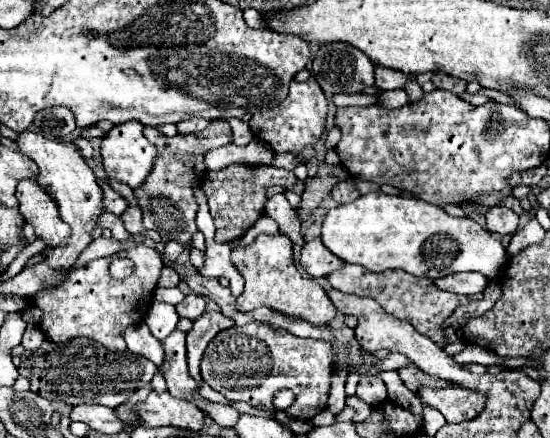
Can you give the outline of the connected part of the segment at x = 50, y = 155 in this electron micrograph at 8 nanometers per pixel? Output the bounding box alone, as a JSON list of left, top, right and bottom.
[17,130,103,272]

